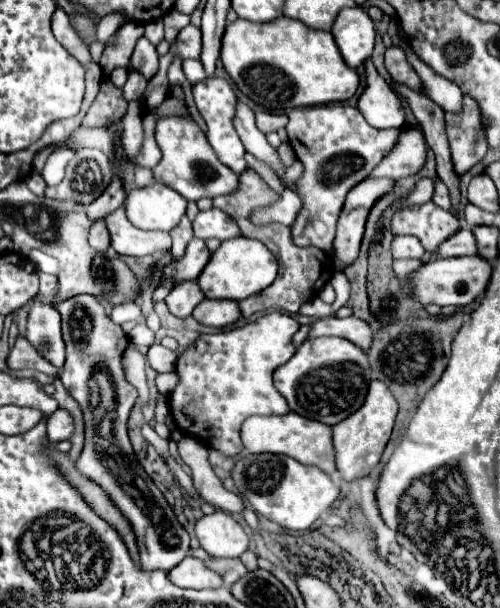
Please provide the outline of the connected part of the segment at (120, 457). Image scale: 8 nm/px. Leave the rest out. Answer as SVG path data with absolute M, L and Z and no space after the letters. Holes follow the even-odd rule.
M73 296L69 300L57 302L55 308L61 314L63 340L67 346L67 358L59 378L67 392L81 406L85 420L85 446L75 462L75 468L85 478L101 486L113 506L129 520L137 538L141 570L169 572L187 556L189 534L175 518L163 494L143 472L143 466L139 466L127 436L127 418L137 400L137 390L125 380L121 364L129 340L123 334L121 326L111 322L111 318L105 314L101 302L95 300L95 296ZM73 322L79 330L83 330L83 336L73 338ZM103 380L105 384L109 384L109 390L103 386Z

